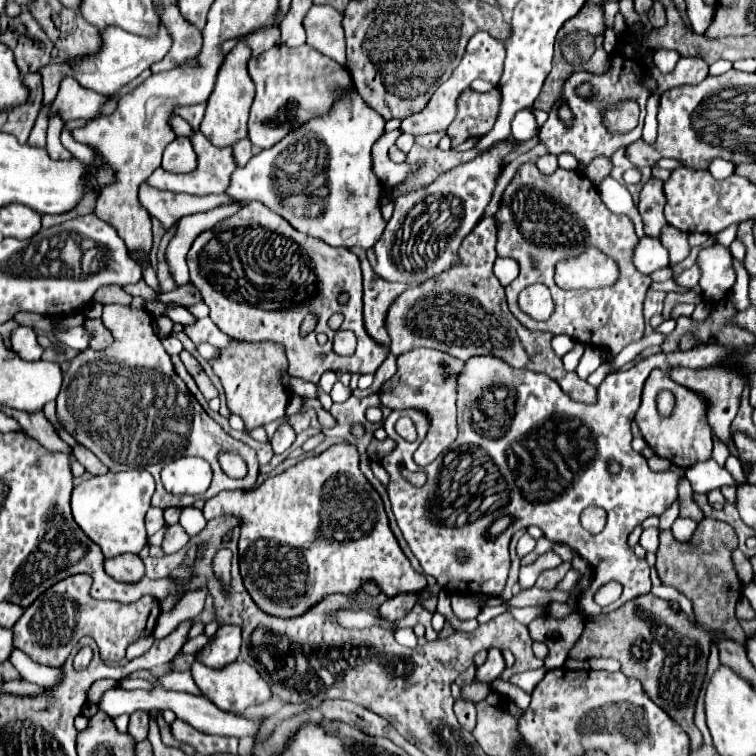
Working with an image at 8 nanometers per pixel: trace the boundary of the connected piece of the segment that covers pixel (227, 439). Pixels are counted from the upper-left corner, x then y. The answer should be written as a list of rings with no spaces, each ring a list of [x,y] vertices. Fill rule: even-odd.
[[[108,304],[104,306],[104,314],[102,314],[102,322],[104,328],[110,330],[114,342],[102,350],[96,352],[92,348],[82,350],[74,360],[64,362],[62,364],[62,372],[64,372],[64,380],[62,380],[62,390],[60,396],[56,398],[56,416],[58,422],[64,426],[64,430],[68,434],[74,436],[74,440],[82,446],[86,446],[88,450],[92,450],[98,460],[108,466],[112,472],[120,472],[120,470],[132,470],[132,468],[140,468],[140,470],[148,470],[154,480],[156,480],[156,490],[152,496],[152,506],[156,508],[170,508],[170,506],[178,506],[174,500],[184,500],[184,496],[172,496],[164,490],[162,482],[160,482],[160,470],[164,468],[166,462],[158,460],[154,464],[150,464],[150,456],[154,450],[154,456],[170,456],[170,458],[178,458],[182,454],[190,454],[190,456],[200,456],[204,460],[208,460],[212,464],[214,470],[214,478],[210,488],[204,492],[202,498],[212,498],[222,490],[250,490],[256,484],[258,478],[258,458],[256,452],[244,444],[234,440],[230,434],[226,434],[222,430],[222,426],[218,422],[214,422],[204,408],[198,404],[198,400],[192,396],[192,392],[186,388],[184,380],[174,372],[172,362],[168,352],[164,350],[160,338],[154,332],[154,318],[150,312],[146,310],[136,310],[132,306],[120,306],[120,304]],[[218,452],[232,452],[232,454],[240,454],[246,464],[248,464],[248,474],[240,480],[234,480],[230,476],[226,476],[218,464]]]

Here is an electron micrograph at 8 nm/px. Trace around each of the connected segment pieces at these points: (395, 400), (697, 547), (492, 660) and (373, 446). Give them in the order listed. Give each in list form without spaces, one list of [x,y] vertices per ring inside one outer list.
[[[416,348],[396,358],[396,376],[382,384],[378,390],[380,404],[392,410],[418,408],[430,416],[430,430],[426,440],[414,452],[414,462],[424,468],[436,460],[436,456],[446,450],[456,440],[456,374],[462,370],[464,362],[456,360],[444,352],[430,348]]]
[[[704,518],[698,524],[698,530],[694,532],[692,544],[678,542],[670,530],[660,532],[660,546],[656,550],[656,558],[658,558],[656,568],[662,584],[678,588],[694,602],[696,618],[708,632],[724,632],[728,638],[736,640],[738,644],[744,644],[746,634],[734,616],[734,606],[740,600],[740,592],[742,592],[742,582],[738,580],[736,570],[730,562],[730,554],[734,548],[738,548],[738,538],[734,528],[730,524]]]
[[[490,648],[488,650],[488,660],[476,670],[476,680],[474,682],[490,684],[492,680],[496,680],[504,672],[504,668],[506,668],[506,664],[504,664],[502,652],[498,648]]]
[[[374,438],[374,440],[368,444],[368,450],[366,450],[366,452],[368,452],[368,458],[370,458],[370,460],[380,460],[380,458],[386,456],[388,452],[392,452],[392,448],[394,448],[394,442],[392,442],[390,438],[386,438],[386,440],[382,440],[382,442]]]

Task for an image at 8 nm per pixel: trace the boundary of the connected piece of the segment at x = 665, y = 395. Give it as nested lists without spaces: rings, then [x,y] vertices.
[[[660,390],[658,398],[656,398],[656,406],[658,406],[660,416],[668,418],[672,414],[672,410],[674,410],[674,394],[670,390]]]

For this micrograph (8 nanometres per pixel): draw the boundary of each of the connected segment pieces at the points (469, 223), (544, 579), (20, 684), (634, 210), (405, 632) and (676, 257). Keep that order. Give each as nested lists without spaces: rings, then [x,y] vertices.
[[[508,140],[498,142],[492,152],[452,168],[434,180],[434,184],[398,196],[394,214],[382,238],[372,246],[374,256],[368,256],[374,272],[390,282],[424,282],[448,270],[458,258],[460,242],[482,218],[490,202],[494,182],[502,170],[502,158],[512,148],[514,146]]]
[[[562,562],[558,568],[552,568],[552,570],[546,570],[546,572],[542,572],[540,576],[538,576],[538,580],[536,580],[536,588],[540,588],[540,590],[554,590],[556,588],[556,584],[564,578],[564,574],[570,570],[570,562]]]
[[[20,679],[3,682],[1,691],[16,694],[18,696],[35,696],[36,694],[42,694],[42,692],[44,692],[44,688],[38,686],[37,684]]]
[[[606,176],[598,186],[598,194],[600,194],[600,198],[608,210],[612,210],[616,214],[626,214],[632,218],[635,232],[639,238],[645,236],[644,225],[638,208],[634,206],[630,192],[620,182],[616,182],[612,176]]]
[[[406,627],[397,630],[396,640],[406,648],[416,648],[416,634],[412,628]]]
[[[666,226],[662,230],[662,238],[660,242],[664,244],[664,248],[670,252],[670,262],[672,264],[678,264],[682,262],[688,254],[690,254],[690,246],[688,246],[688,234],[672,228],[672,226]]]

